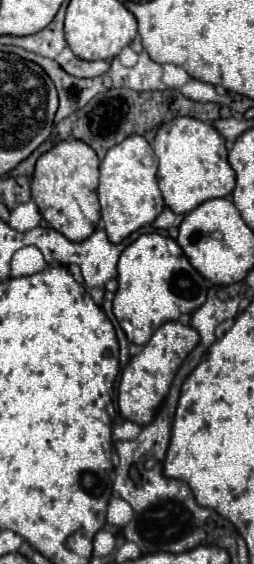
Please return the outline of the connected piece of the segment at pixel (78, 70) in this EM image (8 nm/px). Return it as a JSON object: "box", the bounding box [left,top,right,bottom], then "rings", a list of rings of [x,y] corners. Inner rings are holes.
{"box":[60,58,108,78],"rings":[[[80,58],[70,60],[68,64],[60,64],[60,68],[76,78],[94,78],[94,76],[102,76],[108,70],[108,62],[106,60],[96,60],[96,62],[86,62]]]}

